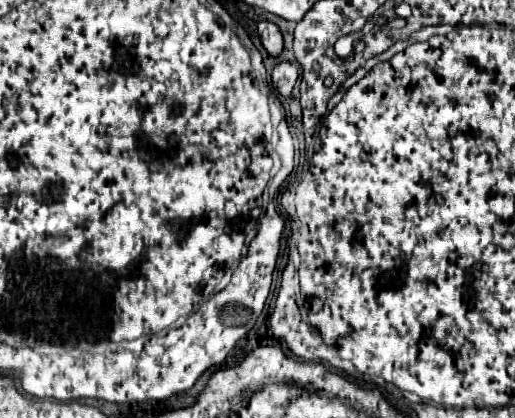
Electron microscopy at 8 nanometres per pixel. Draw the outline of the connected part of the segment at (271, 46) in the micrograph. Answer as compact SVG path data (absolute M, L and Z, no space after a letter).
M258 22L258 34L260 34L260 40L262 40L262 46L266 48L266 52L270 52L272 56L280 56L282 52L282 34L280 34L280 28L272 22Z

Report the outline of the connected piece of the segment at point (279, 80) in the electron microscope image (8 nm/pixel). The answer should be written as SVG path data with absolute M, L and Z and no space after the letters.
M280 60L274 70L272 70L272 82L276 86L276 90L282 94L282 96L290 96L292 94L292 88L298 80L298 64L294 62L288 62L288 60Z

